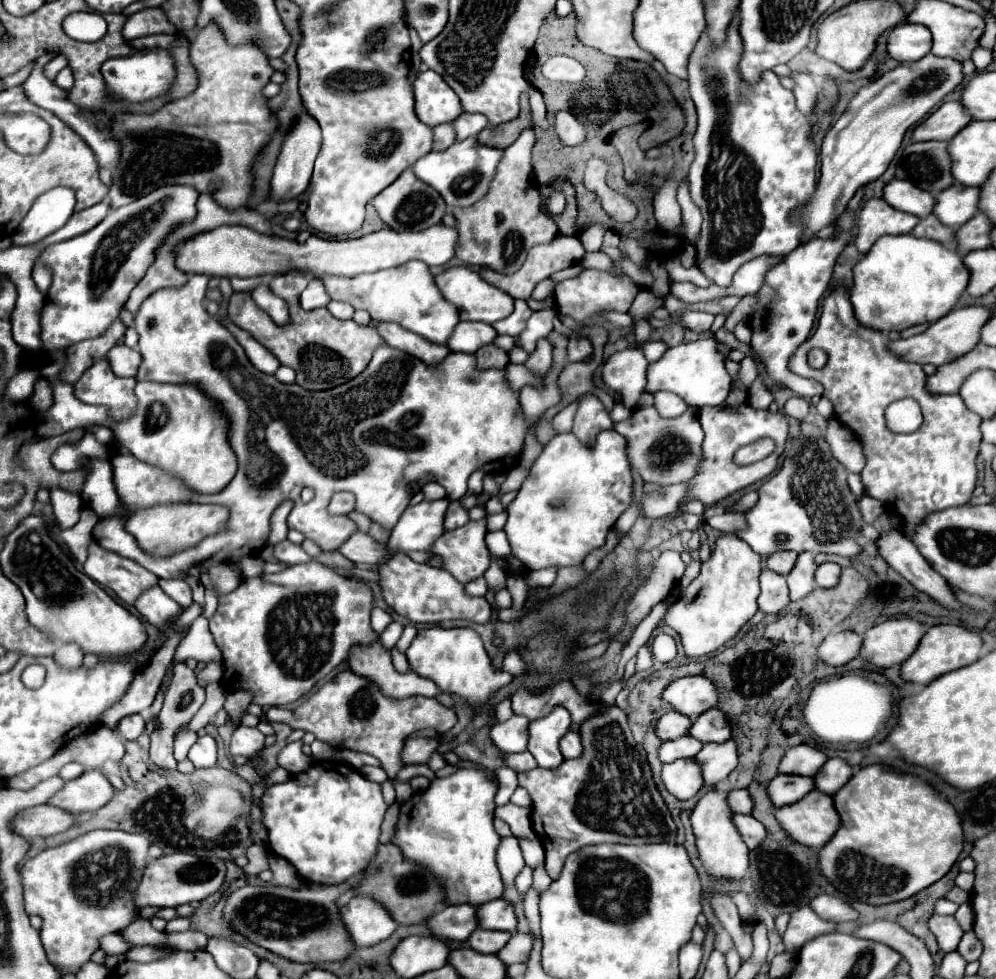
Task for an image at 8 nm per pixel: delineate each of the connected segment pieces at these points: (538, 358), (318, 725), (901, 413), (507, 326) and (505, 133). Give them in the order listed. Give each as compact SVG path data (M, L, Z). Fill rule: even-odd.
M538 339L536 341L536 349L532 351L528 363L524 363L528 369L538 371L542 377L546 375L546 371L552 367L552 345L548 339Z
M340 671L332 681L324 683L308 701L300 703L294 709L278 709L272 707L272 721L284 721L292 729L304 729L316 735L316 739L336 747L336 749L354 749L364 751L382 761L384 771L390 779L398 775L404 767L400 753L406 735L408 738L428 737L437 738L439 734L450 731L458 717L452 709L444 707L436 699L428 699L422 695L392 699L386 697L378 685L366 677L354 675L354 671ZM420 729L425 729L420 731ZM414 731L419 731L414 733Z
M911 398L891 403L885 411L885 419L888 428L896 433L914 432L923 423L920 406Z
M518 299L518 301L516 301L516 307L514 307L514 311L512 311L512 315L508 315L508 317L502 319L502 321L492 323L492 327L496 329L498 335L516 337L526 329L526 321L528 321L530 315L532 315L532 309L526 305L526 301Z
M524 101L524 111L520 113L518 119L512 119L512 121L504 123L504 125L496 125L496 127L486 127L478 137L480 137L482 143L488 143L490 147L504 149L504 147L512 145L522 131L526 131L526 129L532 127L532 121L530 119L532 119L530 107Z

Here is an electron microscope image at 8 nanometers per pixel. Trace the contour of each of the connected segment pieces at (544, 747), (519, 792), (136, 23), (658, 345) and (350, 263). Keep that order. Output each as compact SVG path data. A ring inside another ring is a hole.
M554 707L550 715L530 723L528 751L534 755L538 767L552 769L564 761L558 741L570 729L570 723L570 713L564 711L564 707Z
M517 787L514 793L512 793L510 802L521 807L530 807L532 805L532 799L522 787Z
M144 9L128 17L124 25L124 39L134 39L134 37L144 37L152 33L176 33L176 27L168 23L166 15L160 9Z
M648 341L642 345L642 351L648 357L648 361L656 361L666 349L668 349L668 345L664 341Z
M220 225L212 231L204 231L198 233L194 237L190 237L188 241L180 243L176 253L176 267L184 273L202 273L202 275L220 275L220 277L256 277L256 275L274 275L274 273L282 273L292 269L300 269L306 273L312 273L316 277L330 273L330 275L344 275L344 277L354 277L360 273L374 273L374 271L382 271L382 269L390 269L390 267L400 267L406 261L418 259L424 261L428 267L432 265L446 265L448 261L454 259L454 251L458 245L458 231L454 227L446 227L446 225L436 225L436 227L428 227L424 231L402 231L396 233L392 229L380 229L374 233L368 233L364 237L358 239L322 239L312 235L306 243L298 243L298 241L288 241L282 237L274 237L274 235L262 235L254 229L248 229L244 225Z

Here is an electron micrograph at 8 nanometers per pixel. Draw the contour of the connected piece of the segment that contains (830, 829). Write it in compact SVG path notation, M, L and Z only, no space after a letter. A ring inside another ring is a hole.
M818 789L792 805L776 809L776 819L792 839L814 849L824 847L840 827L840 815L832 795Z

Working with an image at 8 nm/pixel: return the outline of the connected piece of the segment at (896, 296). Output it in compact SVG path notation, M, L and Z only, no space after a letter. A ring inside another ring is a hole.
M912 233L906 235L884 235L880 237L868 255L854 267L854 285L850 289L850 301L854 305L856 317L866 327L876 327L878 331L902 331L918 323L932 323L938 321L944 313L952 311L960 299L960 295L966 291L970 279L970 271L962 263L962 257L950 249L944 247L932 239L914 237Z

